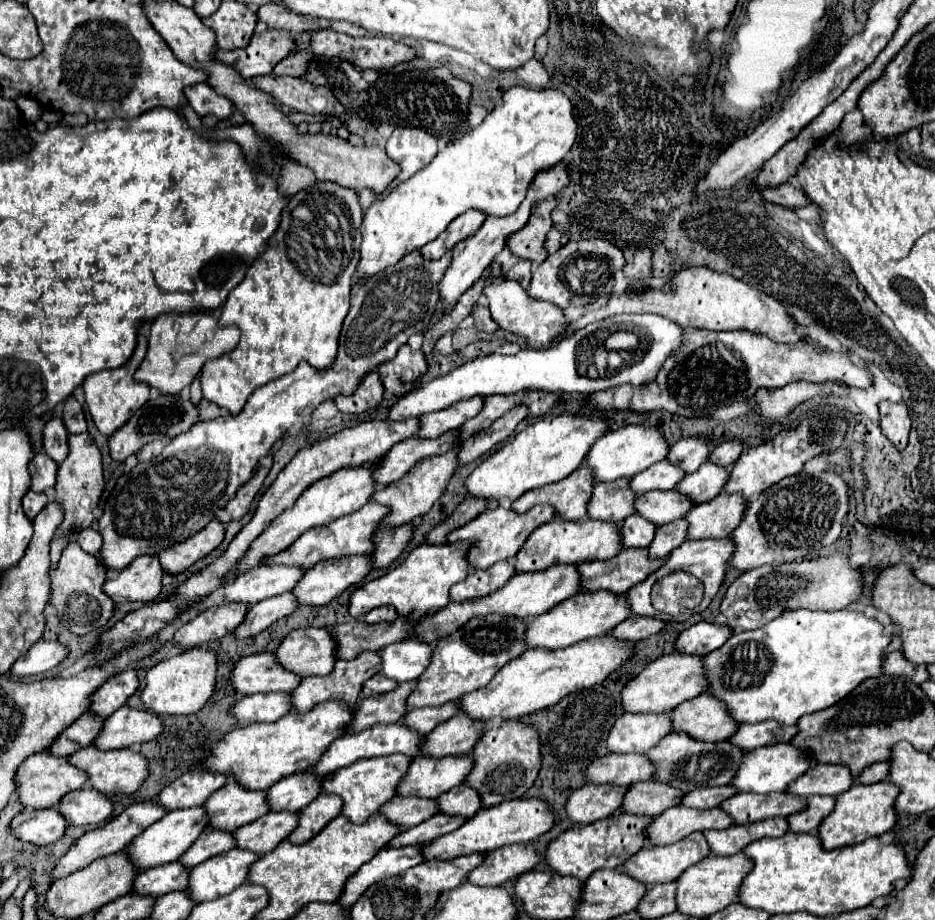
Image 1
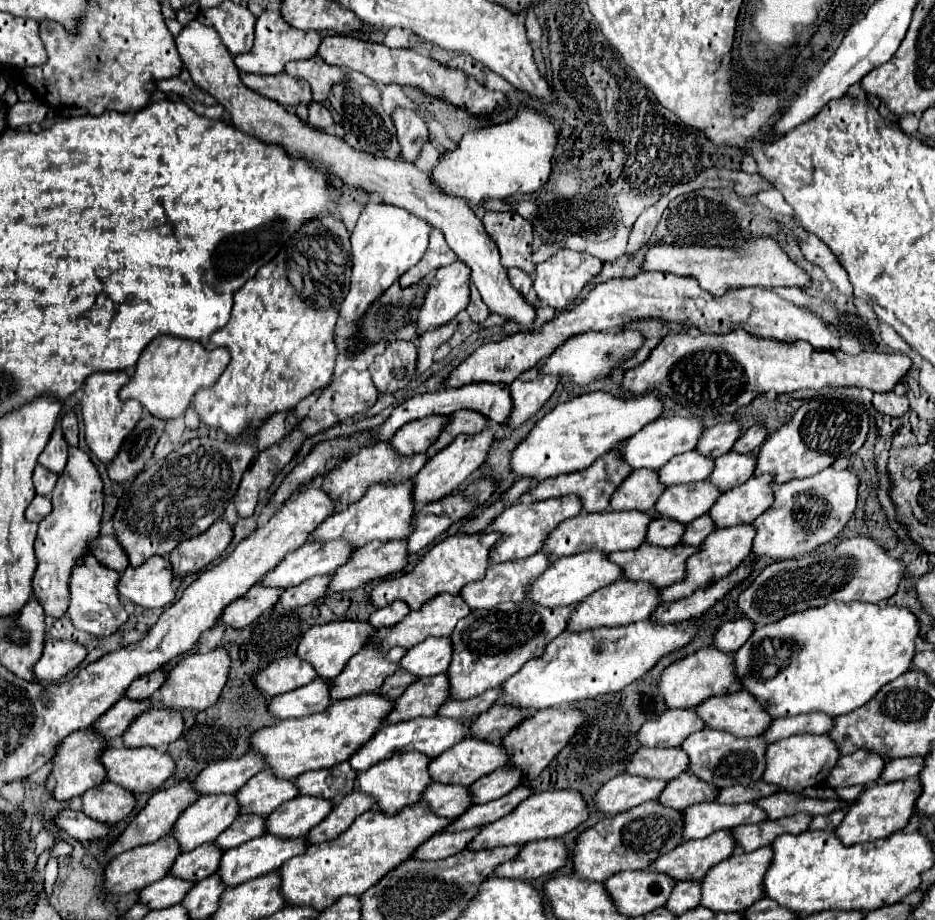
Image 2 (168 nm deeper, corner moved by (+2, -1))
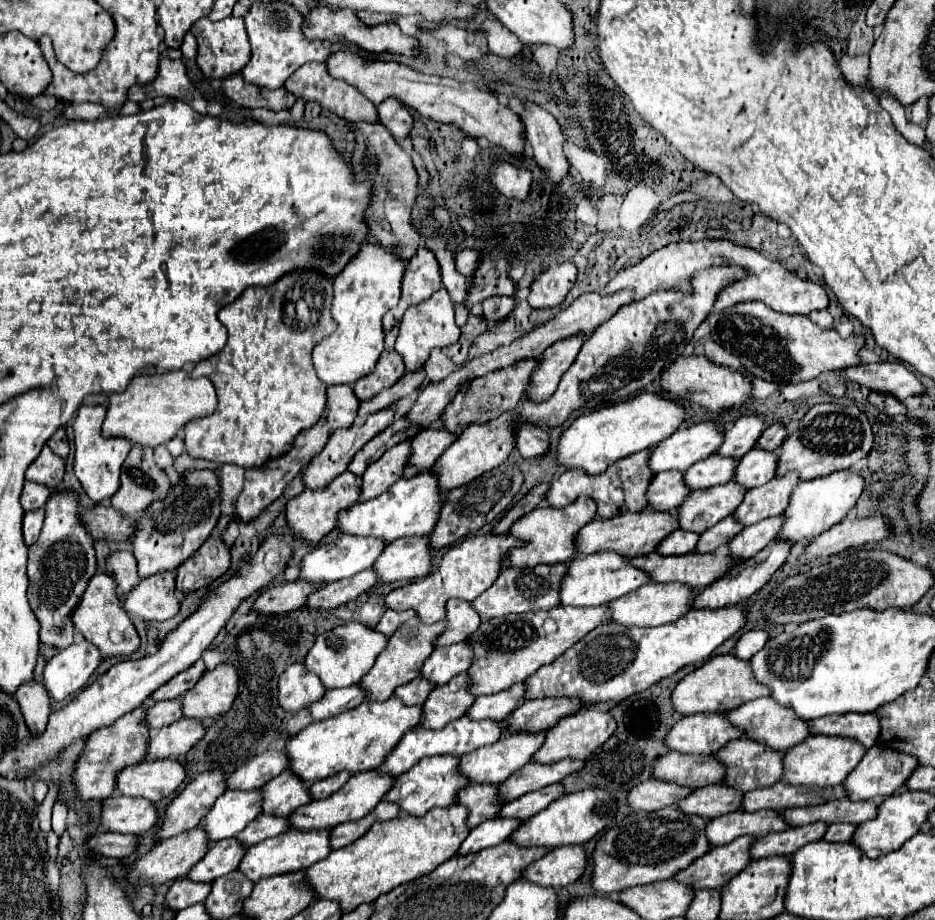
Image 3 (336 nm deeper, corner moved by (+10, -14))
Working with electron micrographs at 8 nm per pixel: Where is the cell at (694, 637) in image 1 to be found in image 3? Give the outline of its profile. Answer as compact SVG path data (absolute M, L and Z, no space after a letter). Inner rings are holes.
M746 631L746 633L738 639L736 649L734 649L734 655L748 661L752 655L756 655L756 653L766 645L768 639L770 639L770 635L768 635L766 631Z

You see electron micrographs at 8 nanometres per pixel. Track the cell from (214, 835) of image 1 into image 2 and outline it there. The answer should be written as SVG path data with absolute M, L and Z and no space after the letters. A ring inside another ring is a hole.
M238 816L232 826L228 826L228 830L224 830L216 840L214 844L220 848L220 850L228 850L228 848L236 848L252 838L258 838L264 834L264 818L260 816Z

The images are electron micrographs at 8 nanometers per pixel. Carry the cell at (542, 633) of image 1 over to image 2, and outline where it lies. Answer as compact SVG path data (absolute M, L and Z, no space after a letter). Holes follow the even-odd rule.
M616 580L610 586L604 586L578 602L568 618L566 632L582 632L594 630L598 626L626 626L630 622L646 620L652 610L658 606L658 588L644 584L644 582L630 582L630 580Z

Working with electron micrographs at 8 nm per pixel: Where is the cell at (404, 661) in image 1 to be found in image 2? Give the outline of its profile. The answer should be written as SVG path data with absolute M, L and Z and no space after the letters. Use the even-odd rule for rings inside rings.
M426 638L426 642L406 650L400 660L400 668L416 678L434 676L446 672L452 658L450 652L450 638Z

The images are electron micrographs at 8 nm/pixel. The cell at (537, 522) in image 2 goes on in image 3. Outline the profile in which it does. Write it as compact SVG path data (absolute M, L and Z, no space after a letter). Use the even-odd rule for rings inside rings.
M580 495L574 503L570 503L564 509L554 509L554 507L538 507L532 513L524 515L518 519L518 539L528 541L526 547L514 549L508 559L514 567L534 567L540 563L570 563L576 557L576 547L574 547L574 535L590 523L596 515L596 501L594 501L594 513L592 513L592 497Z

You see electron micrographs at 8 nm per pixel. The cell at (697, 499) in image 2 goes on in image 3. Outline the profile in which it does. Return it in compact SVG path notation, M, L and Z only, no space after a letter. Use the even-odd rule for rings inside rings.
M734 481L710 489L692 491L678 507L680 529L696 531L696 533L710 529L720 519L734 513L734 507L742 503L746 491L748 487L742 487L740 483Z

